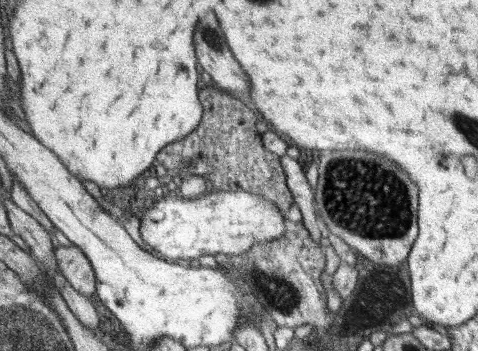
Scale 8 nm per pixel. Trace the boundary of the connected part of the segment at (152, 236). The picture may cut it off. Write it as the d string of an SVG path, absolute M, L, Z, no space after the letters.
M245 190L212 191L197 198L181 198L178 194L166 194L156 198L151 208L146 208L140 218L141 239L168 261L199 259L201 255L233 255L247 253L253 244L261 244L283 237L288 231L285 215L273 201Z

